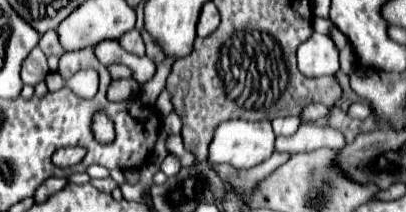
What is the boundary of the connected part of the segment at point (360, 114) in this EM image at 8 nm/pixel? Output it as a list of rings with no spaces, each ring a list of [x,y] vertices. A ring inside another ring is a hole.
[[[362,102],[352,103],[347,112],[351,117],[357,119],[365,119],[373,114],[370,106]]]

